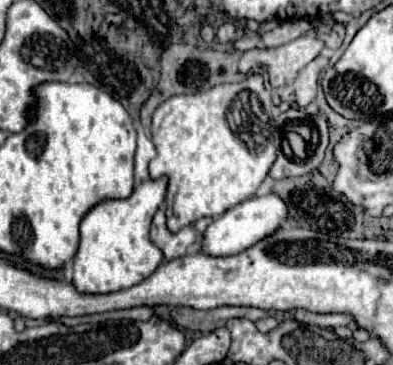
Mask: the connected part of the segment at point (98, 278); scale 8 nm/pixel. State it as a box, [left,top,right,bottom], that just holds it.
[73,179,167,293]

